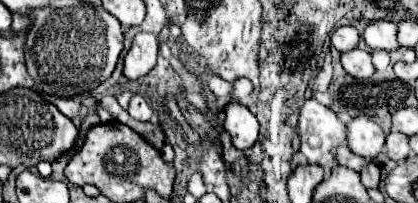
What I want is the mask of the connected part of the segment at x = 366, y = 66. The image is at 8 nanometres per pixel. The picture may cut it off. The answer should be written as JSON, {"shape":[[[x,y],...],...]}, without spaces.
{"shape":[[[354,49],[348,53],[342,53],[342,67],[346,69],[346,73],[350,73],[352,77],[358,79],[368,79],[374,75],[374,65],[372,65],[372,57],[368,51],[364,49]]]}

